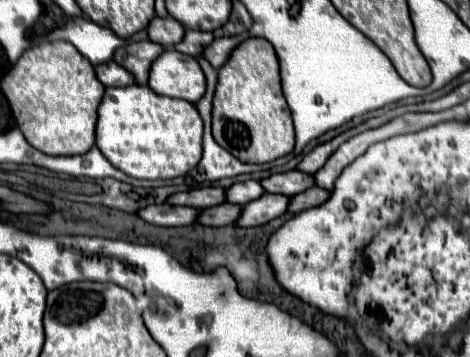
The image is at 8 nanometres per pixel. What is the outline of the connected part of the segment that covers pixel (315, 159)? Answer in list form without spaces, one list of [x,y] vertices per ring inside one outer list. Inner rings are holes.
[[[348,130],[348,132],[342,132],[342,134],[338,134],[338,136],[334,136],[332,140],[328,140],[328,142],[324,142],[324,144],[318,144],[312,152],[308,152],[304,158],[302,158],[302,162],[296,166],[296,170],[304,170],[304,172],[308,172],[308,174],[312,174],[312,172],[316,172],[324,162],[326,162],[326,158],[334,152],[332,148],[336,148],[338,144],[342,144],[348,136],[352,134],[352,130]]]

